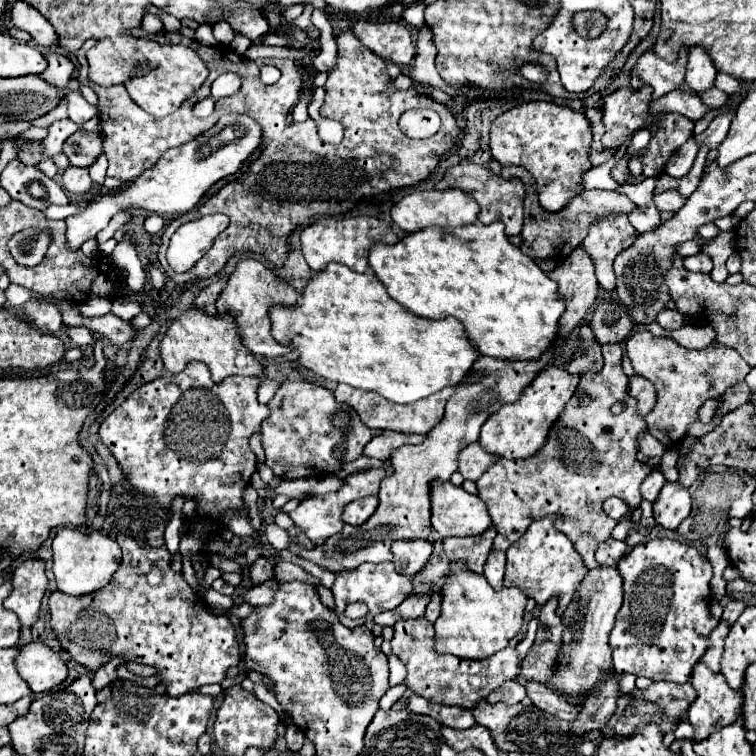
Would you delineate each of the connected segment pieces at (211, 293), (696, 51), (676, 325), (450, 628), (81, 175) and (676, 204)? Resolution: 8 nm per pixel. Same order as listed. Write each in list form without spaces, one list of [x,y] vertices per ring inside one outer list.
[[[220,277],[220,279],[216,279],[214,283],[210,283],[210,285],[206,285],[198,295],[196,295],[196,307],[200,307],[200,309],[204,309],[206,313],[210,313],[210,315],[216,315],[218,311],[216,311],[216,307],[214,307],[214,303],[216,303],[216,299],[218,299],[218,295],[220,295],[220,291],[226,287],[226,277]]]
[[[700,45],[692,47],[690,55],[688,55],[688,71],[686,71],[686,85],[690,87],[690,91],[700,93],[700,91],[706,91],[708,87],[712,87],[716,73],[718,71],[712,63],[710,53]]]
[[[666,309],[658,314],[656,322],[666,330],[677,330],[687,323],[687,318],[676,309]]]
[[[466,561],[450,563],[450,573],[442,587],[442,611],[434,623],[436,651],[452,653],[460,659],[486,659],[498,653],[520,631],[526,601],[524,589],[516,585],[494,589],[484,575],[472,573]]]
[[[70,165],[64,171],[62,181],[64,181],[64,189],[68,193],[76,193],[78,195],[78,193],[86,193],[86,191],[92,189],[92,179],[90,179],[86,167],[72,167]]]
[[[664,191],[660,195],[654,195],[654,203],[658,211],[678,211],[684,205],[684,197],[678,191]]]

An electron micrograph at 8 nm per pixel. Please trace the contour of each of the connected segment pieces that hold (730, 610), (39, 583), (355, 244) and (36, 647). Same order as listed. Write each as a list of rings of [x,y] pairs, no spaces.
[[[732,599],[732,601],[724,607],[722,619],[728,621],[728,623],[734,623],[734,621],[740,617],[740,613],[742,613],[744,609],[746,609],[746,603],[744,603],[742,599]]]
[[[26,559],[20,563],[20,567],[12,575],[14,589],[10,597],[4,601],[6,609],[12,609],[20,625],[32,627],[38,619],[40,603],[46,593],[46,573],[44,573],[44,561],[42,559]]]
[[[322,217],[322,219],[314,221],[312,225],[308,225],[300,233],[302,253],[306,257],[306,263],[314,271],[322,271],[330,261],[336,261],[336,263],[342,263],[342,265],[350,267],[352,271],[364,273],[368,269],[370,245],[376,243],[376,241],[396,243],[398,239],[400,237],[392,231],[392,227],[386,225],[384,221],[376,219],[376,217],[344,217],[344,219]]]
[[[28,643],[16,655],[16,669],[34,693],[46,693],[62,683],[68,669],[58,653],[44,643]]]

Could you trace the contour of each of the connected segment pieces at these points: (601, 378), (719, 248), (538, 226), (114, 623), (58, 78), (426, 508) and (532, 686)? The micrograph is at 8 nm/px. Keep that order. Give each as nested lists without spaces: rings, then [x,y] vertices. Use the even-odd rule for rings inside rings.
[[[602,345],[604,365],[598,373],[584,371],[580,377],[578,389],[574,391],[572,399],[566,403],[566,409],[558,417],[558,421],[550,427],[548,439],[536,455],[526,459],[500,459],[488,471],[476,481],[478,497],[484,499],[488,505],[488,513],[498,529],[498,533],[506,535],[512,543],[518,541],[526,527],[532,521],[538,521],[546,515],[560,515],[562,519],[556,521],[558,529],[568,535],[568,539],[574,541],[580,557],[584,559],[584,565],[588,569],[598,569],[600,563],[596,561],[594,553],[600,543],[612,539],[612,529],[616,525],[614,519],[610,519],[602,511],[602,503],[608,497],[620,497],[626,501],[632,509],[642,501],[640,497],[640,483],[646,479],[646,475],[652,471],[650,467],[642,465],[636,459],[638,453],[638,435],[646,431],[646,421],[636,411],[636,399],[628,395],[628,375],[622,371],[622,347],[620,345]],[[616,401],[626,403],[626,411],[622,415],[612,415],[610,407]]]
[[[718,233],[714,239],[706,241],[702,245],[702,253],[710,255],[712,261],[714,261],[714,269],[712,269],[712,279],[716,279],[718,283],[722,283],[726,277],[728,277],[728,271],[726,271],[726,259],[736,251],[736,243],[734,243],[734,233]]]
[[[502,167],[502,177],[518,177],[526,185],[526,197],[524,197],[524,227],[522,227],[522,243],[520,249],[526,253],[532,261],[536,261],[544,271],[552,271],[558,263],[562,263],[576,247],[582,245],[588,227],[596,223],[598,219],[604,219],[608,215],[628,215],[636,209],[636,205],[622,193],[616,191],[582,191],[576,195],[564,209],[550,213],[540,207],[538,203],[538,193],[536,193],[536,183],[524,167]]]
[[[124,533],[116,535],[116,543],[120,545],[124,555],[118,571],[114,573],[112,581],[106,587],[98,589],[96,593],[80,597],[72,597],[62,591],[54,591],[50,595],[48,599],[50,625],[62,649],[68,651],[72,661],[80,663],[90,673],[96,673],[112,657],[124,657],[140,665],[150,665],[156,671],[154,675],[166,687],[164,695],[168,697],[184,695],[200,685],[222,683],[228,669],[240,663],[240,645],[232,621],[226,615],[214,615],[212,609],[208,611],[206,603],[202,603],[198,593],[190,589],[190,585],[182,579],[182,575],[170,569],[170,551],[166,547],[146,547]],[[152,567],[160,567],[164,571],[162,585],[158,587],[150,587],[146,581],[146,573]]]
[[[52,47],[44,49],[44,59],[46,59],[48,67],[40,73],[40,79],[46,81],[48,85],[54,85],[60,91],[66,89],[68,81],[72,79],[72,71],[74,71],[74,65],[70,63],[70,59],[66,55],[60,55]]]
[[[554,349],[544,351],[538,359],[530,361],[506,361],[496,357],[480,357],[474,363],[474,369],[478,369],[480,377],[470,375],[464,383],[456,387],[456,393],[446,403],[444,419],[426,433],[424,443],[420,445],[404,445],[392,453],[392,467],[394,475],[384,479],[380,483],[380,505],[376,513],[360,527],[344,525],[342,535],[336,533],[324,543],[324,547],[316,549],[302,549],[297,543],[296,526],[288,529],[291,539],[289,551],[304,559],[318,561],[322,569],[328,569],[332,573],[358,567],[360,563],[384,563],[392,561],[386,557],[386,549],[392,541],[398,539],[428,539],[432,525],[430,525],[430,503],[428,503],[428,483],[432,479],[444,479],[448,481],[450,475],[456,471],[456,455],[460,449],[468,447],[470,443],[478,441],[480,427],[484,421],[494,415],[500,407],[516,403],[524,389],[534,381],[534,377],[548,367],[550,359],[554,355]]]
[[[520,675],[516,677],[516,681],[526,687],[528,697],[532,699],[532,703],[534,703],[538,709],[542,709],[542,711],[546,711],[546,713],[550,713],[550,715],[554,715],[554,717],[560,717],[560,719],[564,719],[564,721],[568,721],[568,723],[574,723],[574,719],[578,719],[580,707],[568,705],[566,701],[560,701],[558,695],[550,693],[550,691],[544,689],[544,687],[538,687],[538,683],[528,683],[528,685],[526,685],[526,683],[520,679]]]

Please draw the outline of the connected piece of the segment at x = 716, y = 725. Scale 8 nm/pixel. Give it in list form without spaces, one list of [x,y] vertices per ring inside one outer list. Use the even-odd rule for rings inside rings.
[[[702,661],[696,663],[690,683],[696,689],[696,699],[688,707],[688,721],[694,727],[694,741],[706,739],[708,735],[712,735],[712,731],[718,731],[720,727],[732,723],[732,719],[736,719],[742,713],[742,703],[744,703],[742,691],[730,689],[724,675],[710,671],[710,667],[706,663],[702,663]]]

